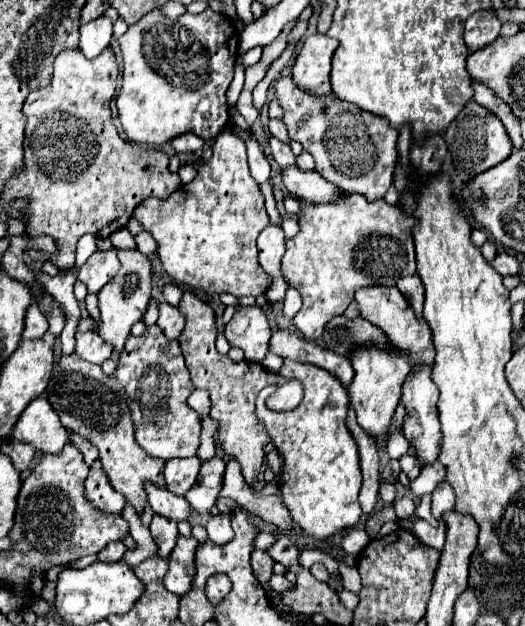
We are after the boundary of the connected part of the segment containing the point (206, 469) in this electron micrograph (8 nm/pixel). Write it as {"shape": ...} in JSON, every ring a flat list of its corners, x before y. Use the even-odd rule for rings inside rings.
{"shape":[[212,457,202,463,202,469,198,473,198,481,194,487,184,495,190,507,196,513,210,513,214,507,218,493,222,489,222,479,224,479,224,461,220,457]]}

